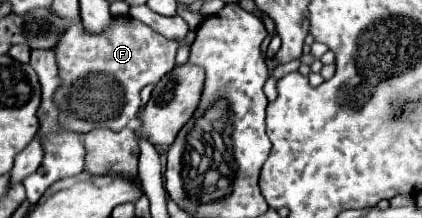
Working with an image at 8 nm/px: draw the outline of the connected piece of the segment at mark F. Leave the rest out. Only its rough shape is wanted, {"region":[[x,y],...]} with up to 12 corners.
{"region":[[132,16],[52,48],[60,128],[120,132],[184,40]]}

